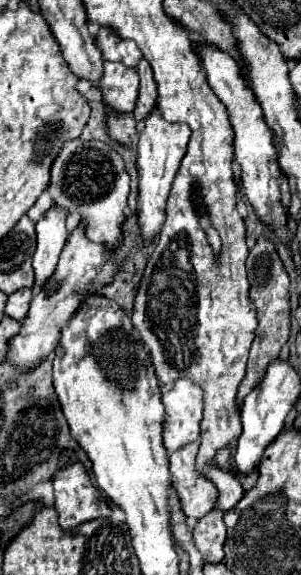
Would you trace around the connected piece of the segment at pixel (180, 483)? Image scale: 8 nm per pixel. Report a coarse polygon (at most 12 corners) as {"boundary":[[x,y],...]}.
{"boundary":[[195,444],[169,456],[173,486],[191,522],[213,508],[217,488],[195,470]]}

